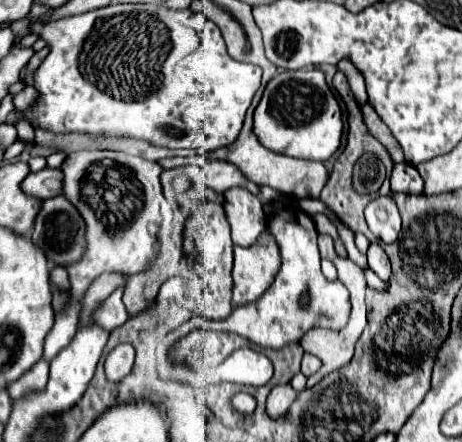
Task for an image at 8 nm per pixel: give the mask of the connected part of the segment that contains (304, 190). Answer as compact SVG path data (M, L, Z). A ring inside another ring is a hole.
M246 117L242 131L240 131L238 139L232 145L216 151L216 159L234 163L248 177L248 181L254 181L258 185L270 185L270 187L274 187L282 193L296 195L296 199L318 197L322 187L326 185L326 179L328 179L328 173L326 173L326 167L324 167L322 161L294 159L294 157L286 157L286 155L274 153L274 151L262 147L258 143L254 131L252 131L252 117Z

